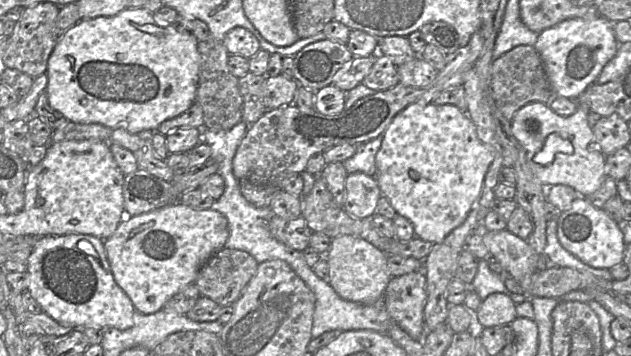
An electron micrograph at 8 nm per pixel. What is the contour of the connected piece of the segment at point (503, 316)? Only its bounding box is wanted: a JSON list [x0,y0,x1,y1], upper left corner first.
[478,293,517,328]

